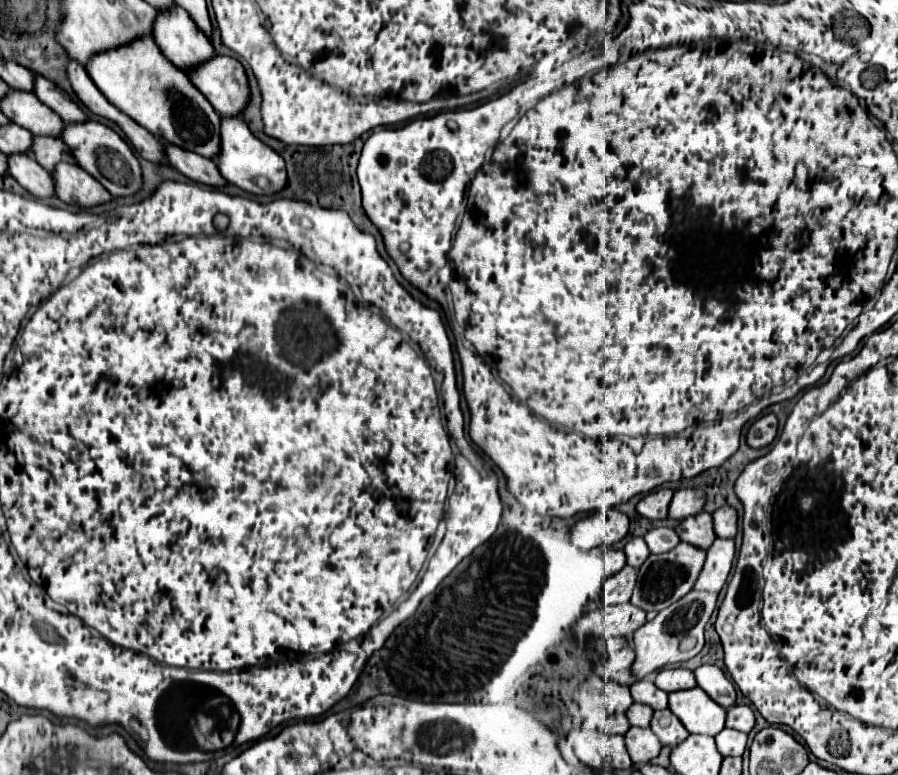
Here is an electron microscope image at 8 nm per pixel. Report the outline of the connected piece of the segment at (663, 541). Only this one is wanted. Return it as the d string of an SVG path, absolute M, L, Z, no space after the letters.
M663 526L663 528L653 528L653 530L649 530L643 538L645 538L651 554L669 552L669 550L673 550L673 548L679 544L679 536L675 534L673 528L667 528L667 526Z

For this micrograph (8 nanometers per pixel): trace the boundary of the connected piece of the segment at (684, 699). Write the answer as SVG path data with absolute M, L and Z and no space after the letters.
M697 686L669 694L669 710L691 734L715 736L725 728L725 708L715 704Z

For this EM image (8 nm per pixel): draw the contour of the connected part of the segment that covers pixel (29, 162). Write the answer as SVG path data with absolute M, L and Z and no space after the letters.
M9 154L7 164L9 164L9 174L33 196L47 198L55 194L51 174L45 168L41 168L29 154Z

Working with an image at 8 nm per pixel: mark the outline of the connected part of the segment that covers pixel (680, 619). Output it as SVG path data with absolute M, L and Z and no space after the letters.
M691 590L681 600L677 600L669 608L661 610L653 620L645 622L639 630L635 630L635 634L633 634L635 660L631 664L631 674L635 674L637 680L643 680L645 676L649 676L669 664L679 664L679 662L685 662L685 660L693 658L695 654L699 654L705 644L703 630L715 610L715 604L717 604L717 594Z

